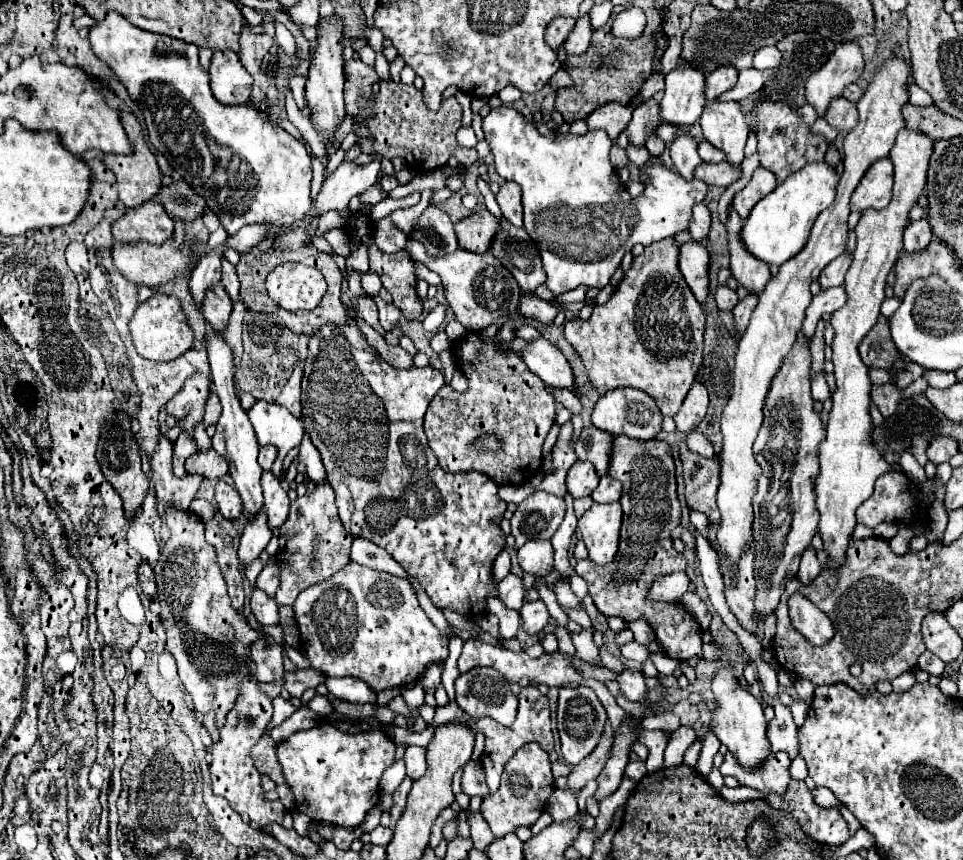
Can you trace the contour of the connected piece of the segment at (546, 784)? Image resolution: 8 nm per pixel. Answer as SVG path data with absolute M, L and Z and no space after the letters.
M530 742L530 744L522 746L510 758L510 764L506 764L506 768L502 772L502 784L500 784L498 792L488 794L484 798L480 812L486 818L486 822L490 824L490 830L494 832L494 836L498 838L508 832L514 832L516 826L534 824L540 818L542 810L546 808L546 802L552 792L554 792L554 776L550 770L548 754L536 742Z

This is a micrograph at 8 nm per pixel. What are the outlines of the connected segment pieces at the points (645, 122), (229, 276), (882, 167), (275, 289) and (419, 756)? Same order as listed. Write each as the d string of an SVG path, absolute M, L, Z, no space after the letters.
M650 98L642 102L632 114L632 122L626 128L630 144L642 148L646 144L646 136L650 136L650 132L654 132L656 126L658 126L658 104Z
M222 258L222 284L224 284L228 296L230 296L232 300L238 300L238 288L240 288L240 282L238 282L238 276L236 276L234 266L232 266L226 258Z
M888 158L874 162L866 170L858 188L854 190L850 208L858 210L858 212L862 212L866 208L884 208L892 196L892 186L894 186L894 172L892 170L894 168Z
M286 262L268 274L266 292L284 310L310 310L324 296L326 280L316 268Z
M408 746L404 760L406 760L406 774L410 778L418 780L420 776L424 776L424 772L426 772L426 748Z

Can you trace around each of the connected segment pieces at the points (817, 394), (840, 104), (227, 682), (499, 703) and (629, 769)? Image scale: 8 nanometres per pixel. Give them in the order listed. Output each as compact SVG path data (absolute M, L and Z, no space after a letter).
M820 372L820 374L814 378L814 382L812 382L812 398L814 398L816 402L826 402L826 400L830 398L830 386L826 384L822 372Z
M838 98L834 100L834 104L830 104L824 118L838 132L850 132L858 124L858 110L856 110L856 104L852 104L850 100Z
M168 506L166 524L170 528L170 538L164 542L160 560L154 566L158 584L156 598L168 636L166 650L176 658L178 676L194 698L194 710L200 714L212 740L218 742L218 730L228 710L234 708L234 700L238 700L238 684L242 676L252 672L252 660L248 656L250 644L264 634L250 628L246 616L232 608L214 546L204 540L204 522L200 516L190 510Z
M472 668L470 672L460 674L456 678L456 702L472 718L490 716L504 726L510 726L516 720L518 698L512 694L510 684L494 668Z
M639 760L636 762L629 762L625 769L625 774L623 779L632 779L634 782L638 783L647 774L647 768L645 762Z

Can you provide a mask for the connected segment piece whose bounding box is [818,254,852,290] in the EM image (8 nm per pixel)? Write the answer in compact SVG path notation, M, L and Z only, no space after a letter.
M842 254L838 256L836 260L832 260L820 274L818 282L820 282L820 290L826 290L826 288L834 288L834 286L842 286L844 284L844 276L850 268L850 262L852 262L852 256L850 254Z

